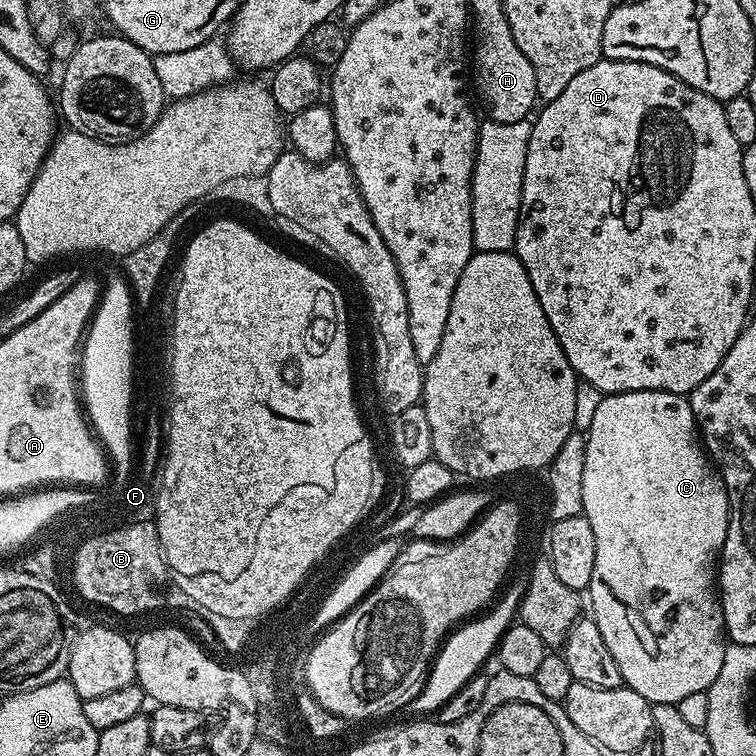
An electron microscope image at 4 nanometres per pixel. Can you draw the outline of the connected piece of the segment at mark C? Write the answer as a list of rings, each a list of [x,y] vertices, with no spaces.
[[[638,390],[637,392],[614,392],[605,394],[602,402],[598,402],[598,410],[594,413],[594,419],[590,422],[584,441],[586,446],[586,467],[582,469],[582,506],[584,507],[584,517],[590,522],[594,530],[594,546],[596,547],[596,557],[594,558],[594,574],[590,578],[590,586],[586,590],[586,596],[592,599],[591,619],[596,621],[598,630],[602,630],[602,639],[606,641],[606,647],[610,649],[610,654],[614,654],[614,662],[618,662],[618,670],[622,670],[622,678],[627,687],[634,689],[642,698],[646,698],[648,703],[654,704],[674,704],[682,702],[690,694],[707,692],[708,687],[718,678],[718,670],[722,670],[722,658],[726,647],[726,633],[724,630],[724,611],[720,609],[720,597],[718,595],[718,561],[720,551],[726,542],[726,530],[728,529],[728,492],[724,488],[724,481],[720,479],[720,473],[714,467],[703,443],[702,437],[696,427],[696,419],[692,413],[692,406],[687,395],[678,392],[663,392],[662,390]]]

